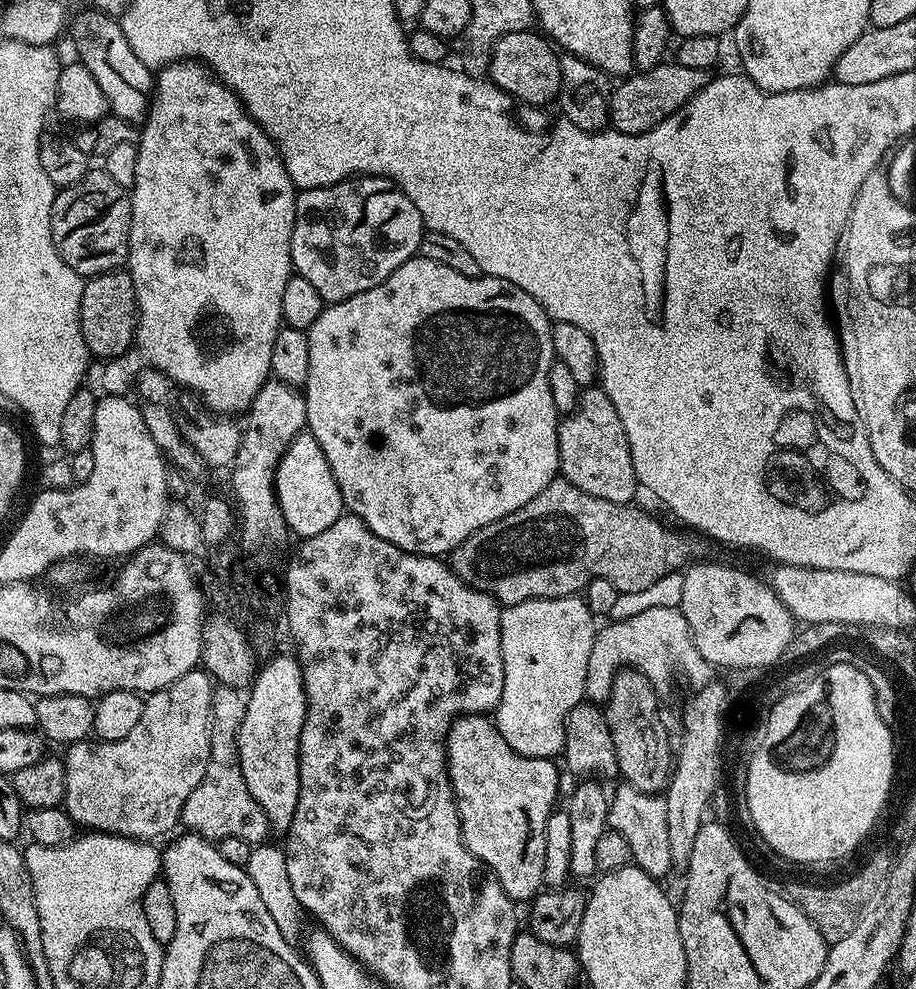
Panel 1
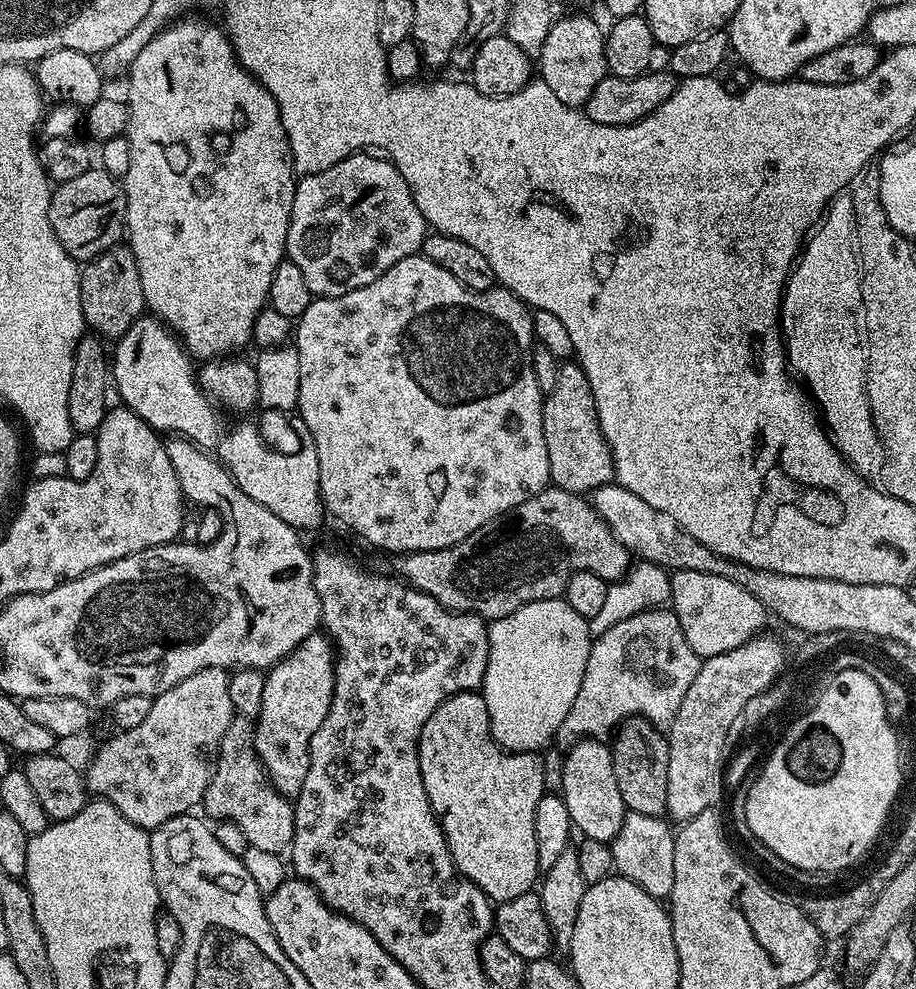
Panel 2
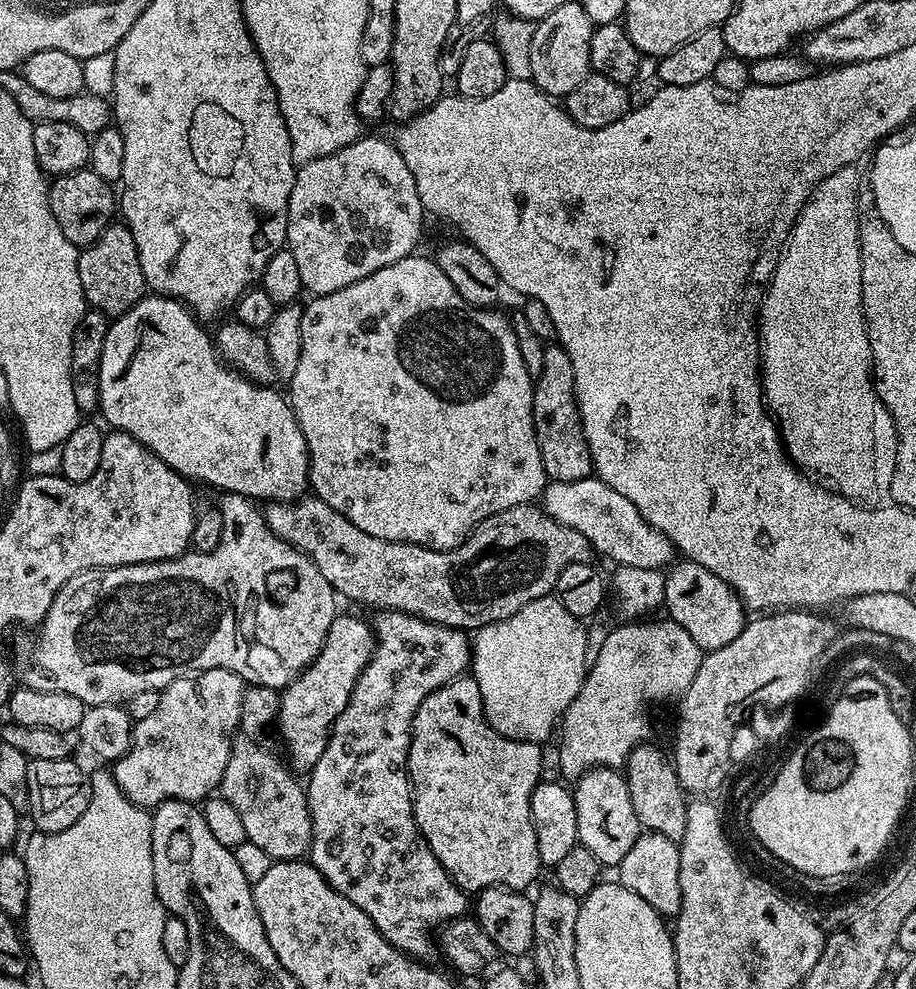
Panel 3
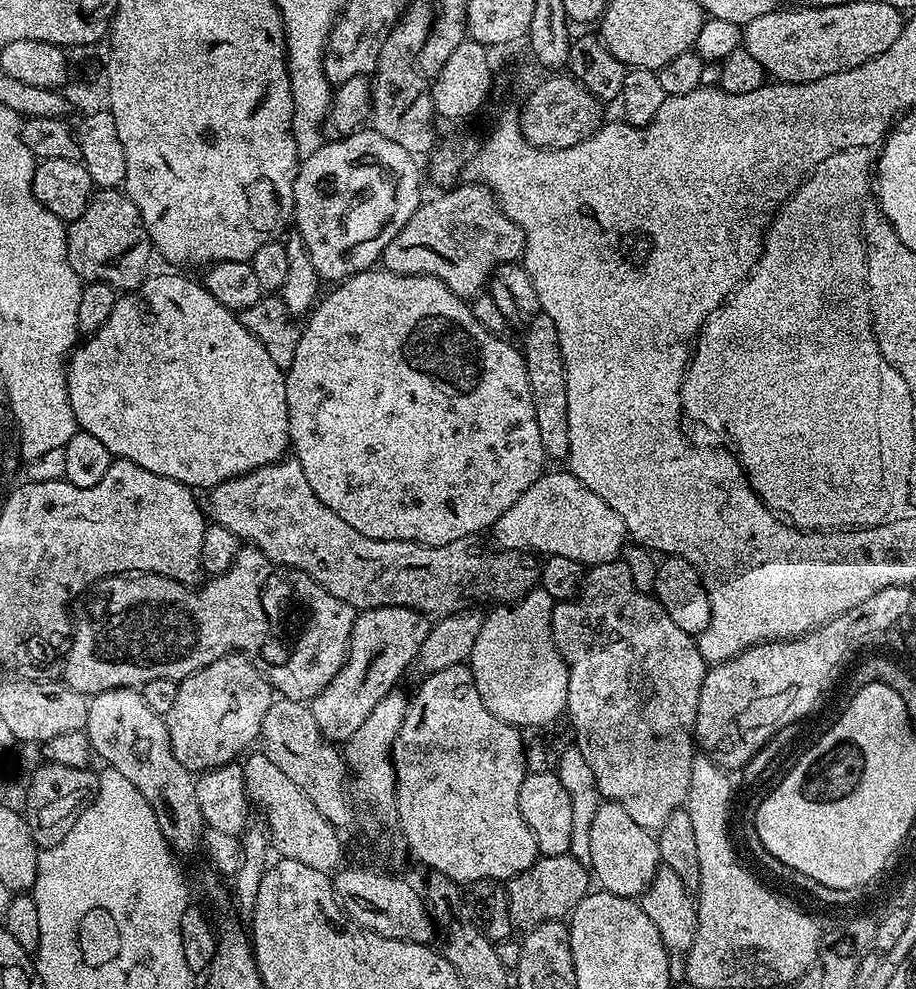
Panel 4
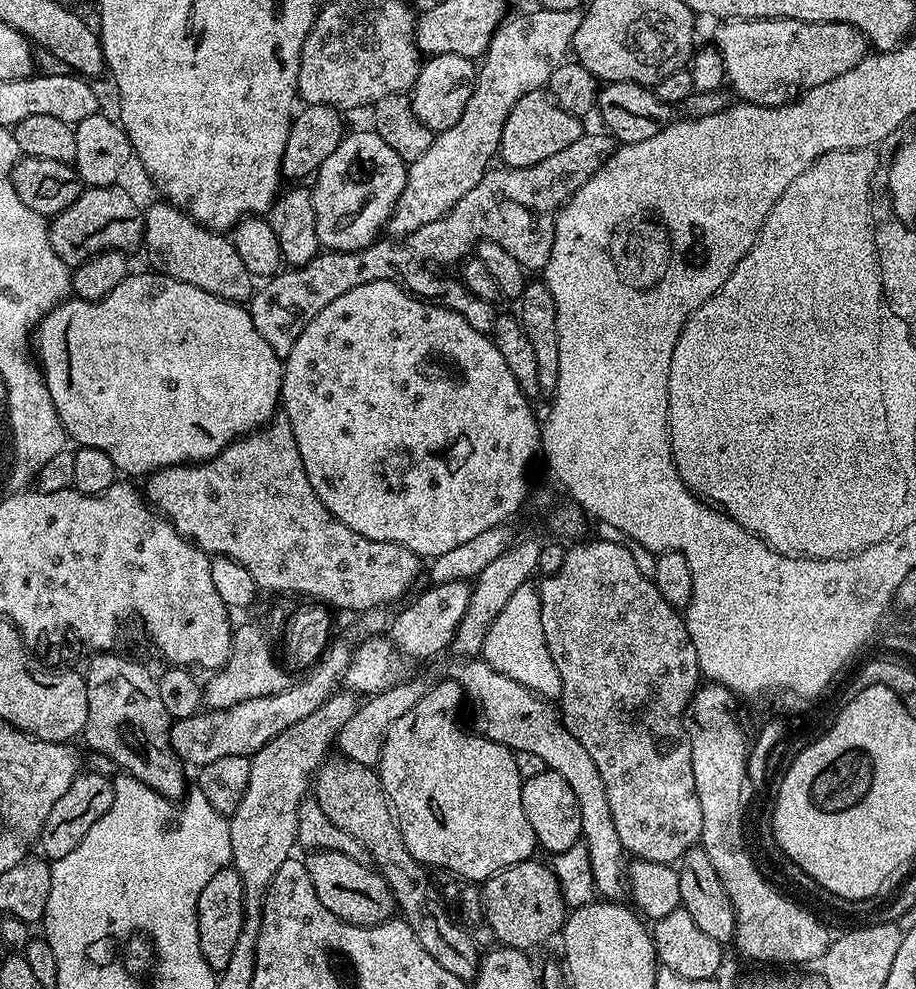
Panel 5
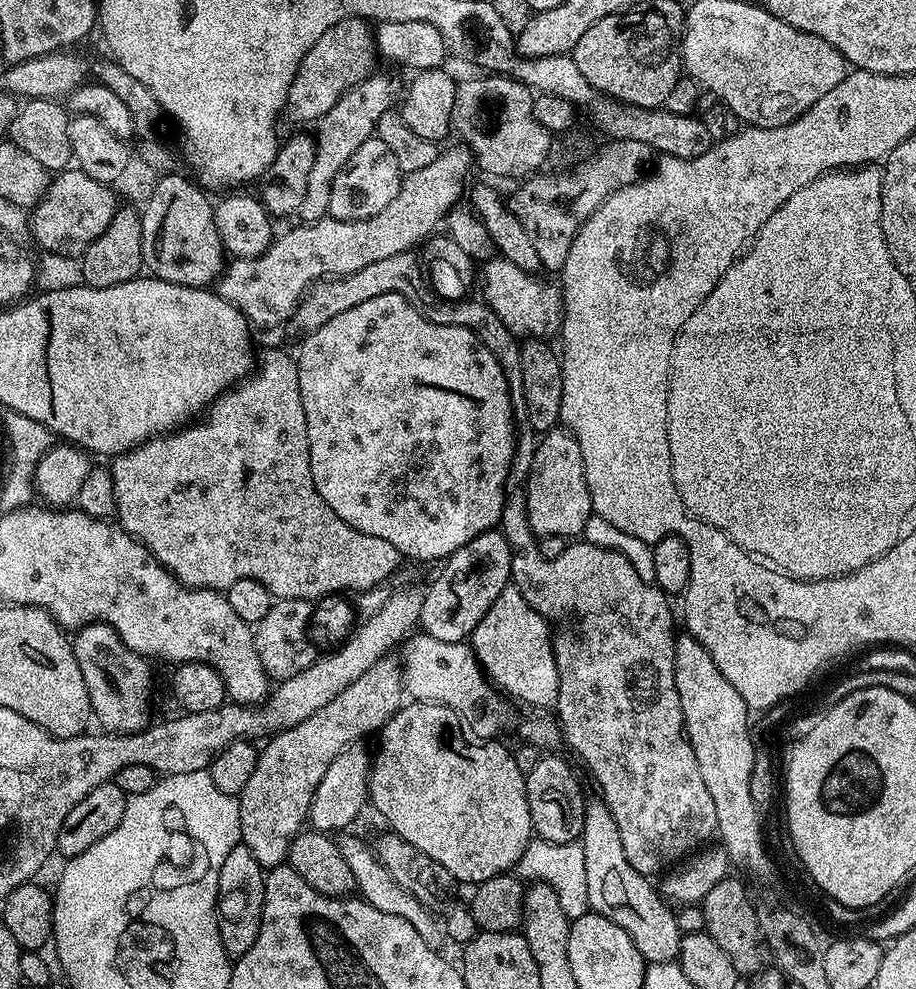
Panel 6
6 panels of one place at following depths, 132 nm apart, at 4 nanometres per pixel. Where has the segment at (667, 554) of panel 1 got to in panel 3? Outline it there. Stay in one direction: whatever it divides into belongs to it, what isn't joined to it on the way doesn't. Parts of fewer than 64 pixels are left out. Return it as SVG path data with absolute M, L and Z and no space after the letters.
M305 494L299 500L268 502L263 505L262 511L270 530L274 530L274 534L278 534L278 538L282 538L287 544L293 544L298 551L306 553L310 562L314 562L314 566L318 566L318 570L322 570L322 578L326 578L326 582L330 582L332 589L343 599L345 596L346 599L353 600L356 604L370 604L374 610L409 612L412 616L420 616L435 624L461 630L485 628L486 625L498 622L502 618L510 618L510 614L522 610L522 606L526 606L526 602L534 602L543 596L553 595L559 575L562 574L562 570L566 569L566 566L570 566L571 563L589 563L594 556L590 542L586 542L586 538L582 538L582 534L578 534L578 530L570 530L570 526L550 518L544 513L543 507L537 506L535 503L510 506L510 510L502 510L498 514L486 518L462 543L441 552L436 552L433 548L423 548L417 544L403 544L393 540L374 538L370 534L366 534L366 530L358 530L358 526L354 526L354 522L350 522L345 516L338 514L338 510L334 510L334 506L326 506L326 502L322 502L314 494Z

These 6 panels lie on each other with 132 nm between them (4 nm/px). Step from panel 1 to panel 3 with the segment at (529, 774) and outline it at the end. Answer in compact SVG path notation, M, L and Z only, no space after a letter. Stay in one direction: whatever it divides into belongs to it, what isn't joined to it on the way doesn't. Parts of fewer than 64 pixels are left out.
M465 674L457 676L446 686L434 690L418 706L418 714L414 714L412 723L412 741L408 751L408 780L412 783L412 813L416 819L416 825L423 836L428 849L442 862L446 874L456 885L469 894L479 894L483 888L510 888L513 890L528 890L528 887L536 880L536 875L542 872L542 865L538 858L538 838L534 838L534 822L530 814L530 798L534 794L536 785L541 783L540 771L544 768L544 756L540 753L540 744L531 744L521 740L511 740L502 734L498 734L488 725L488 719L484 713L482 694L478 690L478 682L475 676Z

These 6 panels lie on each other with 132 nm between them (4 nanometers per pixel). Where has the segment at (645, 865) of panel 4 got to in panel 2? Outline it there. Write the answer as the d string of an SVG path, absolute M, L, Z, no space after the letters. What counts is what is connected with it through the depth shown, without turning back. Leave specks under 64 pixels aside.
M581 738L567 749L564 773L560 776L560 788L566 810L570 810L575 831L590 840L610 842L618 834L626 811L622 794L618 794L618 782L614 778L612 749L603 739Z

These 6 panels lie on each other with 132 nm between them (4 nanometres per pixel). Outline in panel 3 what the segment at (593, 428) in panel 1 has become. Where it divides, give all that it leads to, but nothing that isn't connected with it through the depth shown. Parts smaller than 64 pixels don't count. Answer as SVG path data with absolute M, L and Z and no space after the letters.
M552 342L544 349L542 358L542 374L534 378L532 385L532 421L538 438L538 450L542 454L544 473L552 482L578 482L587 480L593 475L592 455L582 430L580 411L576 405L576 387L574 386L574 362L570 362L570 354L558 342Z

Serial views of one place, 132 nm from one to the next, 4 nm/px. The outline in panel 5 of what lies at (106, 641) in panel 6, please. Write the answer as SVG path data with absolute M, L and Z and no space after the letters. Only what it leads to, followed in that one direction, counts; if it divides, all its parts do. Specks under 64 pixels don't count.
M105 650L93 655L87 661L87 663L89 662L88 672L86 671L88 717L82 733L82 740L85 740L92 747L93 753L101 752L114 758L117 769L138 778L143 784L150 786L167 800L179 801L186 792L186 787L184 788L186 768L170 742L170 730L174 721L166 714L166 705L158 694L157 677L151 676L138 661L127 660L124 656L115 656L116 654L115 651Z

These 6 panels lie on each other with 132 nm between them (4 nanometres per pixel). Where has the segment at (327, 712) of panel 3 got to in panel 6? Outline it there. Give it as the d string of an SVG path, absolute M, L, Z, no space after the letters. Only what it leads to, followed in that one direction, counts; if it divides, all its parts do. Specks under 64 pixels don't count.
M499 530L483 532L478 534L478 538L466 542L466 546L454 550L454 554L450 554L447 560L443 561L441 568L444 569L437 574L436 581L424 592L419 627L426 634L430 634L430 638L438 638L442 642L467 641L478 626L478 622L482 622L490 606L493 606L495 600L502 594L502 590L509 587L512 578L510 546L503 532Z

